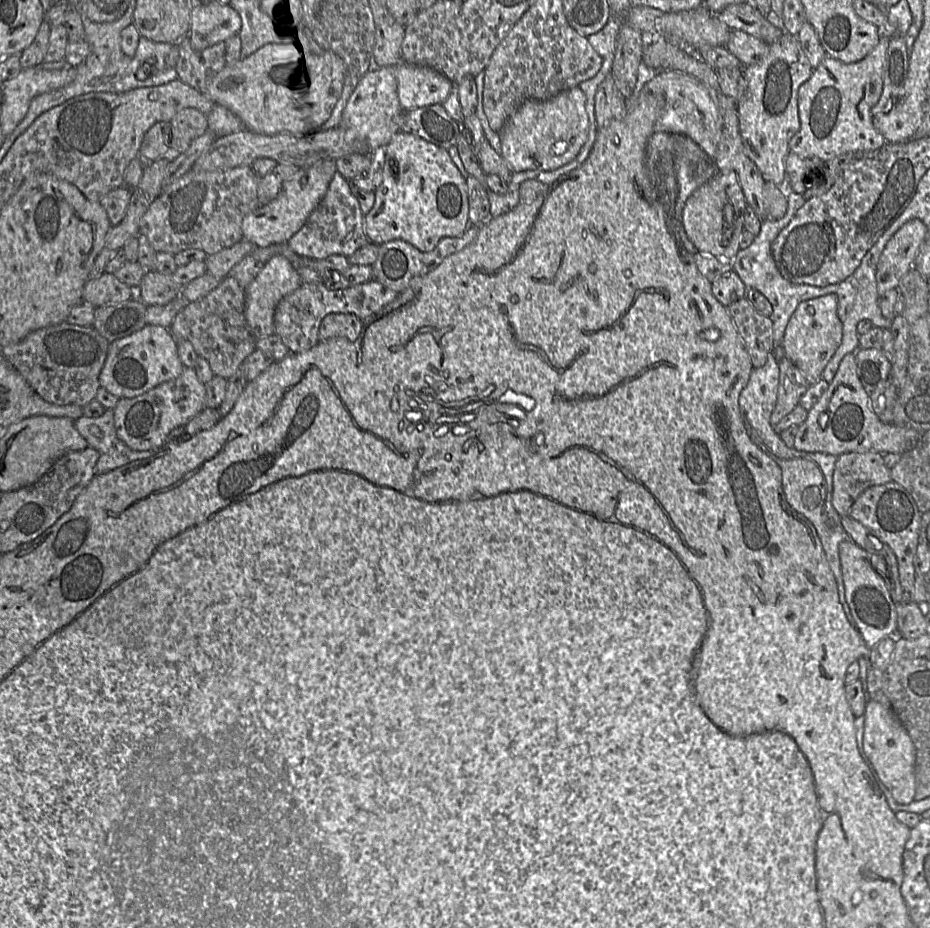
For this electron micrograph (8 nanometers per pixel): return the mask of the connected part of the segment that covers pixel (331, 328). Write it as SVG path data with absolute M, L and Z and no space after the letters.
M331 313L326 315L319 327L319 341L343 337L350 341L361 333L363 321L350 313Z

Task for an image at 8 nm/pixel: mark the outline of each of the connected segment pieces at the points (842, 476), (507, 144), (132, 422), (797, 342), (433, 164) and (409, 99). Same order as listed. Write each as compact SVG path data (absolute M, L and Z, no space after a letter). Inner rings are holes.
M849 452L837 457L831 502L841 516L849 516L856 499L869 487L892 481L891 471L878 452Z
M575 86L546 100L526 100L498 133L501 156L512 173L555 170L572 161L587 139L585 95L579 86Z
M184 368L176 379L170 380L134 398L120 398L114 408L117 436L129 448L137 451L158 451L167 443L167 437L177 427L187 423L206 408L206 386L197 377L194 368Z
M828 293L802 301L790 317L786 326L782 350L805 376L809 385L821 380L822 373L842 339L842 322L837 315L837 295Z
M398 131L392 136L383 151L379 152L379 157L382 161L382 182L374 190L375 201L373 207L363 217L363 230L370 242L379 246L394 239L401 239L415 246L421 252L429 252L435 248L440 239L444 237L458 237L464 233L469 225L471 225L471 222L468 219L469 204L466 180L452 162L447 149L440 148L411 133Z
M402 61L394 66L394 75L399 102L403 110L442 104L455 86L437 70Z

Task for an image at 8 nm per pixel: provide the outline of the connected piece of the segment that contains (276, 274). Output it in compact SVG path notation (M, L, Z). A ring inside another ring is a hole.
M283 256L272 257L245 289L245 317L250 332L256 338L274 334L274 314L278 303L302 284L301 277Z

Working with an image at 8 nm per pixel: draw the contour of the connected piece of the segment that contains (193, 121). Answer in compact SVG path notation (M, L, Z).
M185 108L169 122L171 126L171 154L181 154L191 143L208 130L207 115L195 108Z

